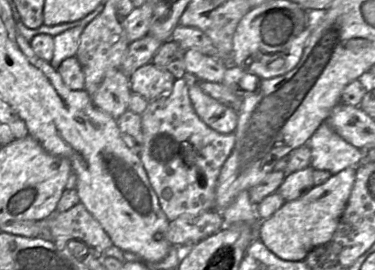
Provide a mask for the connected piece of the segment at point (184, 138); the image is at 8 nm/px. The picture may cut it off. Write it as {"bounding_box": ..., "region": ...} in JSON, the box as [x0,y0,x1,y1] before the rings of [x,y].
{"bounding_box":[139,76,236,221],"region":[[[187,76],[176,79],[171,92],[149,101],[141,114],[143,148],[139,156],[169,221],[215,209],[217,179],[236,141],[234,133],[219,133],[199,118],[190,101],[190,83]]]}

